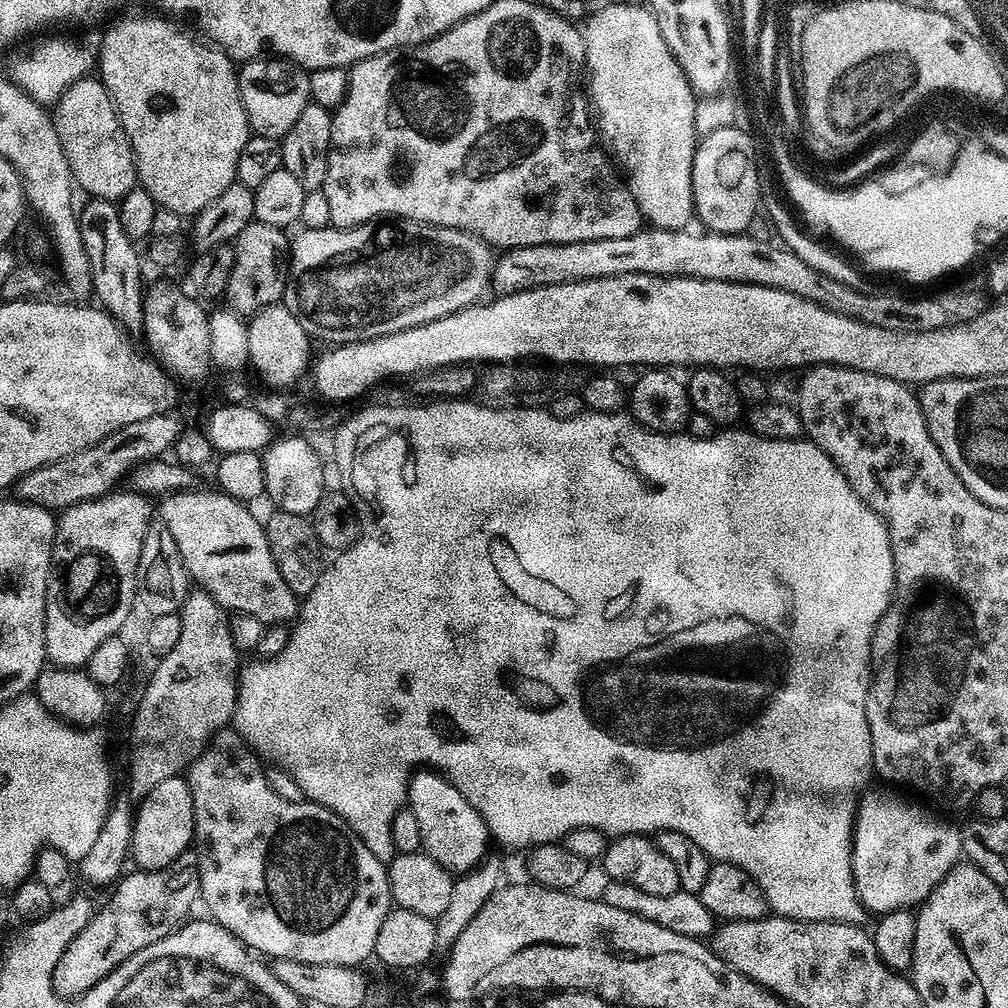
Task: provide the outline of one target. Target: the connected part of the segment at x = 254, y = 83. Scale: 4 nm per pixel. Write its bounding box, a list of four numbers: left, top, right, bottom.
[238,58,313,141]

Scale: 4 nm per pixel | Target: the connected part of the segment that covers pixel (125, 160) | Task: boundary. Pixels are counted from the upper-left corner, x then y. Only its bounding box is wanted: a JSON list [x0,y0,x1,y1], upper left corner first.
[55,78,137,202]

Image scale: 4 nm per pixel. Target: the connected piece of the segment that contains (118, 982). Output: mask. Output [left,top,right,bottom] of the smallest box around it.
[79,918,256,1004]

